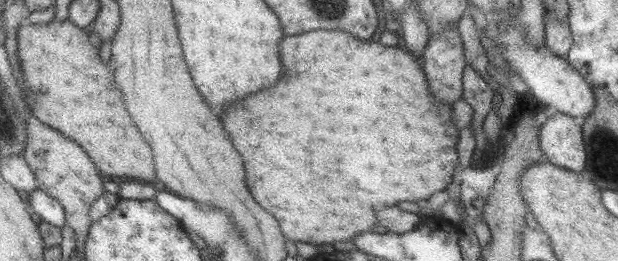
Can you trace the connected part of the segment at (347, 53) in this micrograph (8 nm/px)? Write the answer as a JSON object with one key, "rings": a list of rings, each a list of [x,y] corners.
{"rings":[[[313,30],[307,34],[299,34],[299,36],[285,36],[279,42],[279,54],[281,54],[281,60],[285,66],[281,82],[229,106],[221,114],[221,122],[223,122],[225,130],[229,132],[233,146],[245,158],[249,192],[269,214],[273,214],[277,218],[281,232],[289,240],[301,240],[301,242],[311,242],[316,245],[323,244],[323,242],[333,245],[333,242],[339,242],[339,240],[351,240],[355,234],[367,232],[377,224],[377,220],[373,216],[375,206],[379,206],[379,208],[393,206],[403,200],[417,202],[417,200],[425,200],[425,198],[433,196],[435,192],[446,190],[447,184],[452,181],[451,174],[457,164],[455,146],[459,142],[459,134],[457,134],[457,130],[453,130],[455,126],[451,124],[451,108],[443,106],[445,114],[441,110],[435,110],[435,108],[439,108],[439,104],[429,94],[430,88],[421,59],[407,51],[402,45],[391,48],[391,46],[379,44],[376,38],[373,39],[373,42],[363,42],[347,32],[329,32],[329,30]]]}

